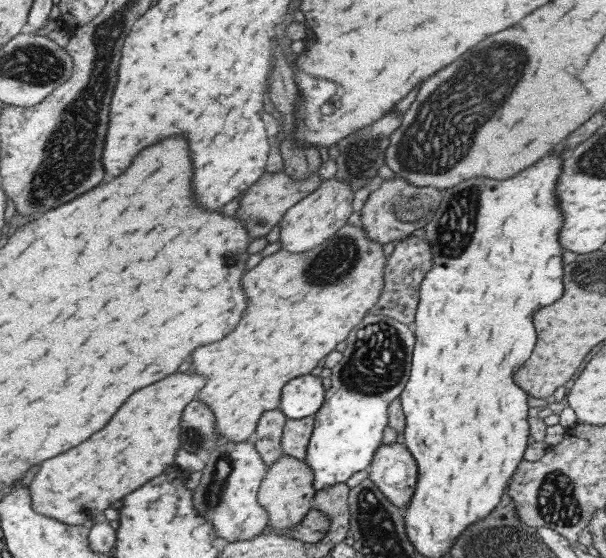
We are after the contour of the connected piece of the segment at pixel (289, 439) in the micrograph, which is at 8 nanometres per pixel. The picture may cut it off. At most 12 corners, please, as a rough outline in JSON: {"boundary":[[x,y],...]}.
{"boundary":[[313,416],[288,419],[283,453],[304,460],[313,432]]}

